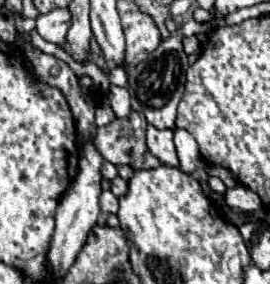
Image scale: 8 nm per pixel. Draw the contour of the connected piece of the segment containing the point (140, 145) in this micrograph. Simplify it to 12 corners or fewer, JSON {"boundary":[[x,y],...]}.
{"boundary":[[142,112],[98,128],[94,146],[114,166],[160,168]]}

